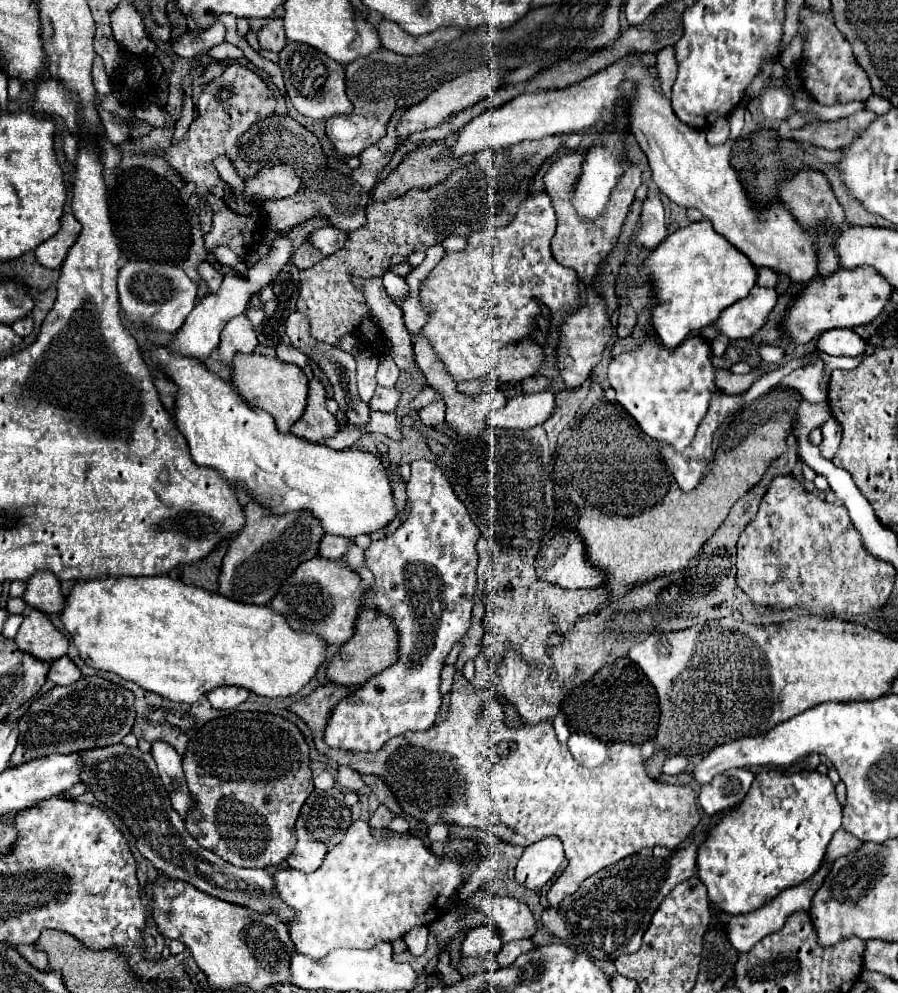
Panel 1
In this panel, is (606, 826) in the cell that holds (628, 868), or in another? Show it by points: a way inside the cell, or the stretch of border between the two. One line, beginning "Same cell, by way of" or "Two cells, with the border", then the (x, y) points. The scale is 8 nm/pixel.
Two cells, with the border (589, 878), (592, 874), (597, 874), (600, 870), (606, 868), (606, 866), (611, 866), (636, 852), (640, 852), (640, 850), (662, 847)

